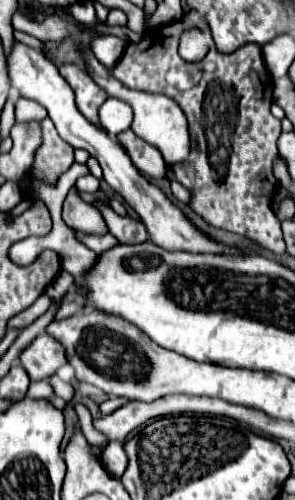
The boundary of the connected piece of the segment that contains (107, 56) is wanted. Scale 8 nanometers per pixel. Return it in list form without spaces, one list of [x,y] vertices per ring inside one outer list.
[[[96,34],[96,36],[92,36],[92,52],[108,68],[112,68],[118,62],[118,58],[122,56],[124,44],[126,42],[122,38],[112,36],[112,34]]]

